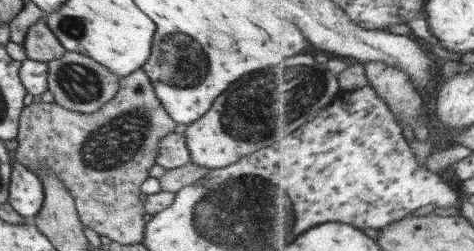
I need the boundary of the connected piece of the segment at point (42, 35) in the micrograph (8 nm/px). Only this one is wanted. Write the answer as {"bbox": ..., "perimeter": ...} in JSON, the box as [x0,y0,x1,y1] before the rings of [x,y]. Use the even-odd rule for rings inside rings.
{"bbox":[21,18,66,62],"perimeter":[[[42,18],[28,27],[21,46],[25,50],[26,59],[38,62],[60,58],[66,51]]]}

